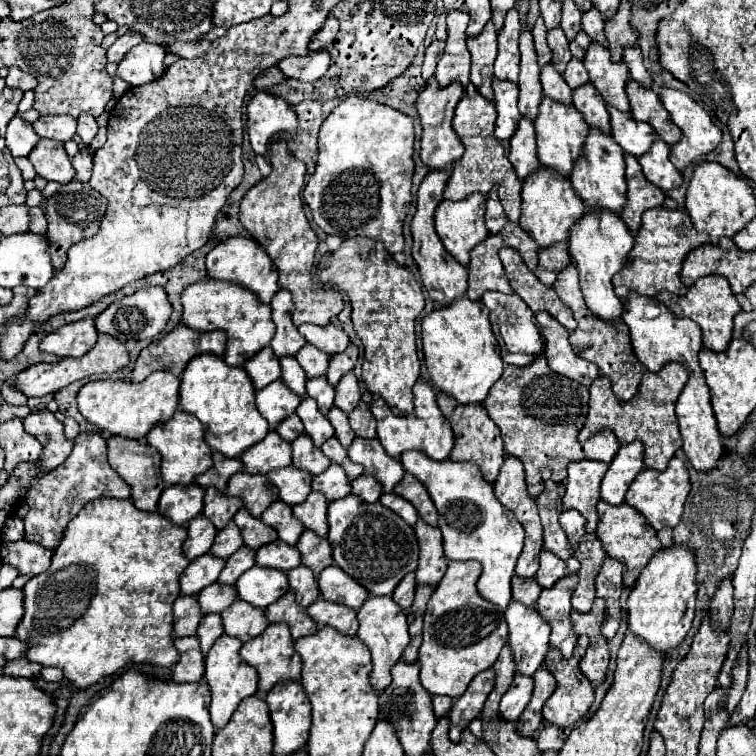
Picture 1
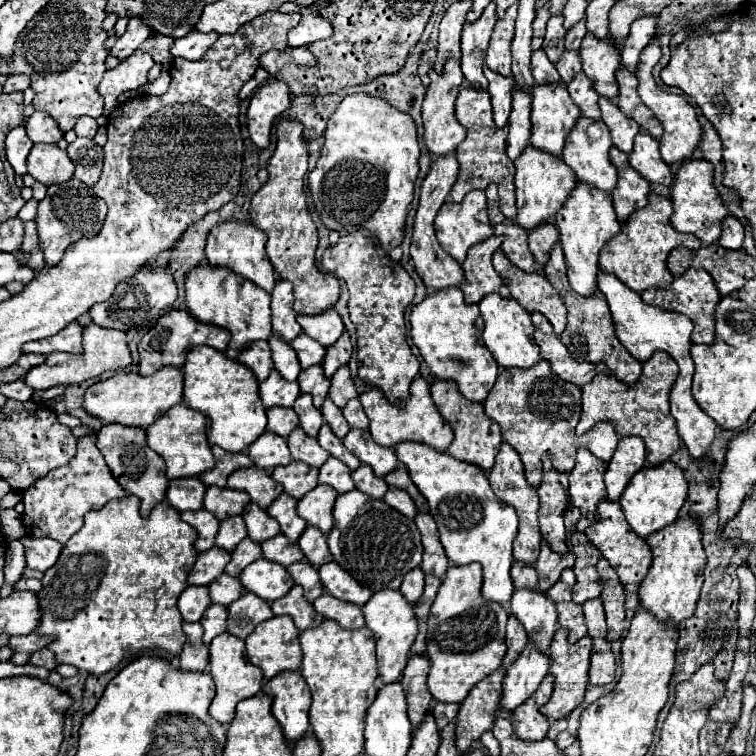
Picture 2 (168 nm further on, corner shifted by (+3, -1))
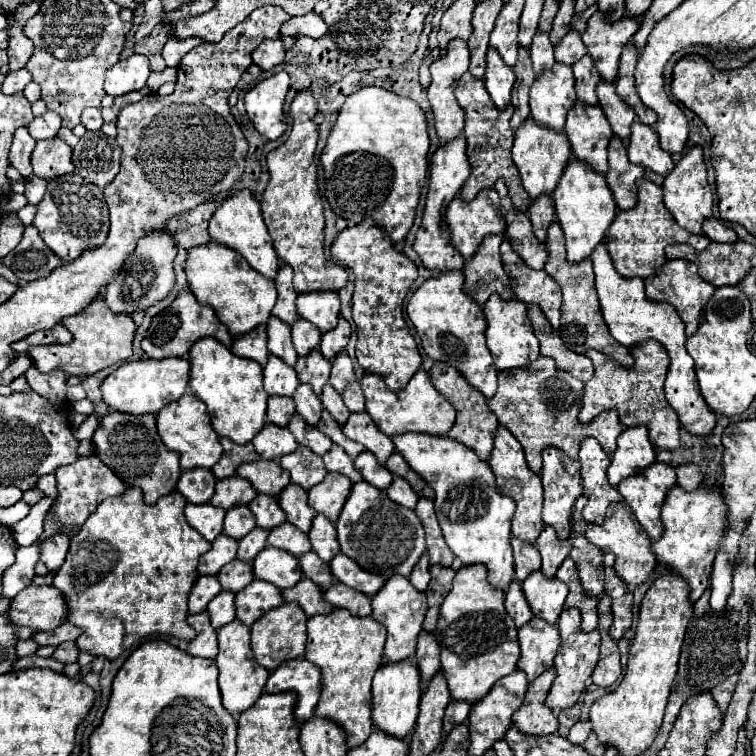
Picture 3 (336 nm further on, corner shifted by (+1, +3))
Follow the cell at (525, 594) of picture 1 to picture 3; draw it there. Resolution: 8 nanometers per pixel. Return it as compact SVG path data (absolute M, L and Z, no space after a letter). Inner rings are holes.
M513 538L511 546L513 546L513 556L515 556L517 582L523 582L531 572L541 570L541 556L533 544L523 544L523 542L517 542L517 538Z

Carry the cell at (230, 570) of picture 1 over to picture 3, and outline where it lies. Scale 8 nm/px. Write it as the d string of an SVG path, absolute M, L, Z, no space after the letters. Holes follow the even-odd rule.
M253 528L245 538L239 540L239 552L237 558L243 562L253 562L253 558L267 546L267 530Z

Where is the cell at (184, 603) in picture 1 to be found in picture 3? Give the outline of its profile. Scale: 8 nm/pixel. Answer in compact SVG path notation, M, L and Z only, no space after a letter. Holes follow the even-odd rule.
M199 576L189 594L189 614L199 614L207 610L207 604L221 592L215 576Z

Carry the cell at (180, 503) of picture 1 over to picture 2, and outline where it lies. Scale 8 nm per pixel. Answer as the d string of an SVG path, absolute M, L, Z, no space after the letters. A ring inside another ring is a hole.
M177 478L169 484L167 502L177 508L179 512L185 510L199 510L203 508L203 496L207 486L199 482L199 478Z

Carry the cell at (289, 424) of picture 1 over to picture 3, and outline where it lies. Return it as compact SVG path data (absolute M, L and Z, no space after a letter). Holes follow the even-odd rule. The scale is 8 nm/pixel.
M271 396L267 404L267 420L277 426L287 426L289 420L295 416L295 402L293 398Z

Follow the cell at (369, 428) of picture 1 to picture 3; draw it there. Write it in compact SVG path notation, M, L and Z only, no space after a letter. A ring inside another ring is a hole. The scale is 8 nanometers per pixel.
M353 382L353 386L349 386L343 392L343 402L351 412L363 412L365 410L365 398L363 398L363 392L361 392L357 382Z

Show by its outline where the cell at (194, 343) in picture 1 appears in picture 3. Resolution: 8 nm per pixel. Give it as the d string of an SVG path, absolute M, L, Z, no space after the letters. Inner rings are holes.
M183 290L183 292L179 292L179 296L173 300L171 306L167 306L161 314L157 314L153 318L149 330L145 332L141 348L147 354L147 358L163 360L163 358L169 358L169 356L185 356L197 340L207 338L207 336L217 338L227 348L231 348L231 344L233 344L231 334L227 338L227 326L221 324L215 310L209 308L209 306L201 306L197 302L197 298L191 294L191 290Z

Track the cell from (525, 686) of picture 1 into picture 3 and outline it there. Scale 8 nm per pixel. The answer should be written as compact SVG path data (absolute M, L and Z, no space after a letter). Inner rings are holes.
M531 618L525 626L519 628L521 658L517 662L517 668L527 674L529 682L539 678L545 670L553 666L559 642L561 640L557 628L541 622L541 618Z

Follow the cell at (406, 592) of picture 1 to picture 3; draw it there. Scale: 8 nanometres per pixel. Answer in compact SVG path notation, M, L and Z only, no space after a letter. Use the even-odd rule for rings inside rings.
M427 552L419 558L419 562L417 562L417 566L413 568L413 574L409 576L409 580L411 580L411 584L417 588L417 590L425 590L427 588L427 584L429 584L429 556L427 556Z

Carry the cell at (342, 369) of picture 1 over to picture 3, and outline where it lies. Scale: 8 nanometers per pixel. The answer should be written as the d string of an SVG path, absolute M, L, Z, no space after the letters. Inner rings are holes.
M339 318L339 324L335 330L329 330L323 334L321 338L321 346L319 346L319 352L323 354L325 360L333 362L333 358L345 350L347 342L349 342L349 336L351 336L351 326L345 318Z

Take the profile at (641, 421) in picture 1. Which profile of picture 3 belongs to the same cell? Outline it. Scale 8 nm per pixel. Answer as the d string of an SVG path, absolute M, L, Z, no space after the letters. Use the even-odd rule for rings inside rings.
M647 340L641 346L631 348L631 354L635 358L635 366L623 368L601 352L595 350L585 352L585 356L591 358L595 364L595 376L585 384L583 408L579 412L579 420L583 424L589 424L603 410L615 408L619 412L619 420L623 426L627 428L645 426L649 430L649 440L657 452L663 450L673 452L679 448L681 426L675 410L669 406L663 394L663 382L667 378L667 368L669 368L669 354L665 346L657 340Z

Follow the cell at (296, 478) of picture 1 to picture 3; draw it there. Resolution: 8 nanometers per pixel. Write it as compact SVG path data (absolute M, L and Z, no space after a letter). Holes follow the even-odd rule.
M299 446L293 454L281 458L281 468L291 474L291 482L299 484L303 490L313 488L325 478L325 466L321 456L313 454L309 448Z

